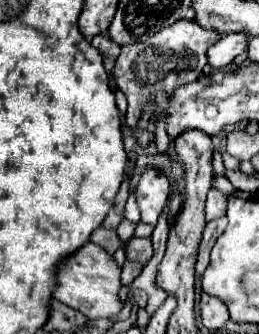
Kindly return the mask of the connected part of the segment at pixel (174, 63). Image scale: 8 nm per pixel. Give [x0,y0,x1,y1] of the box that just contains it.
[114,20,222,126]

